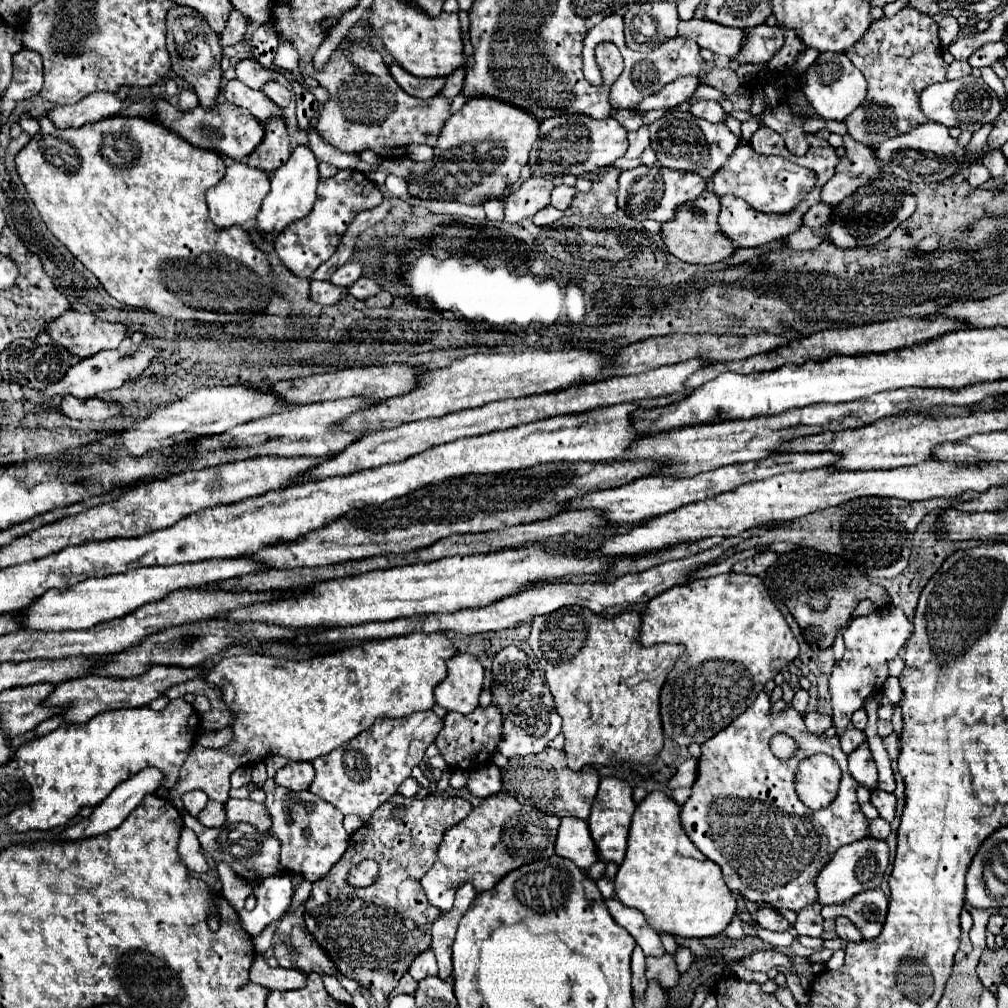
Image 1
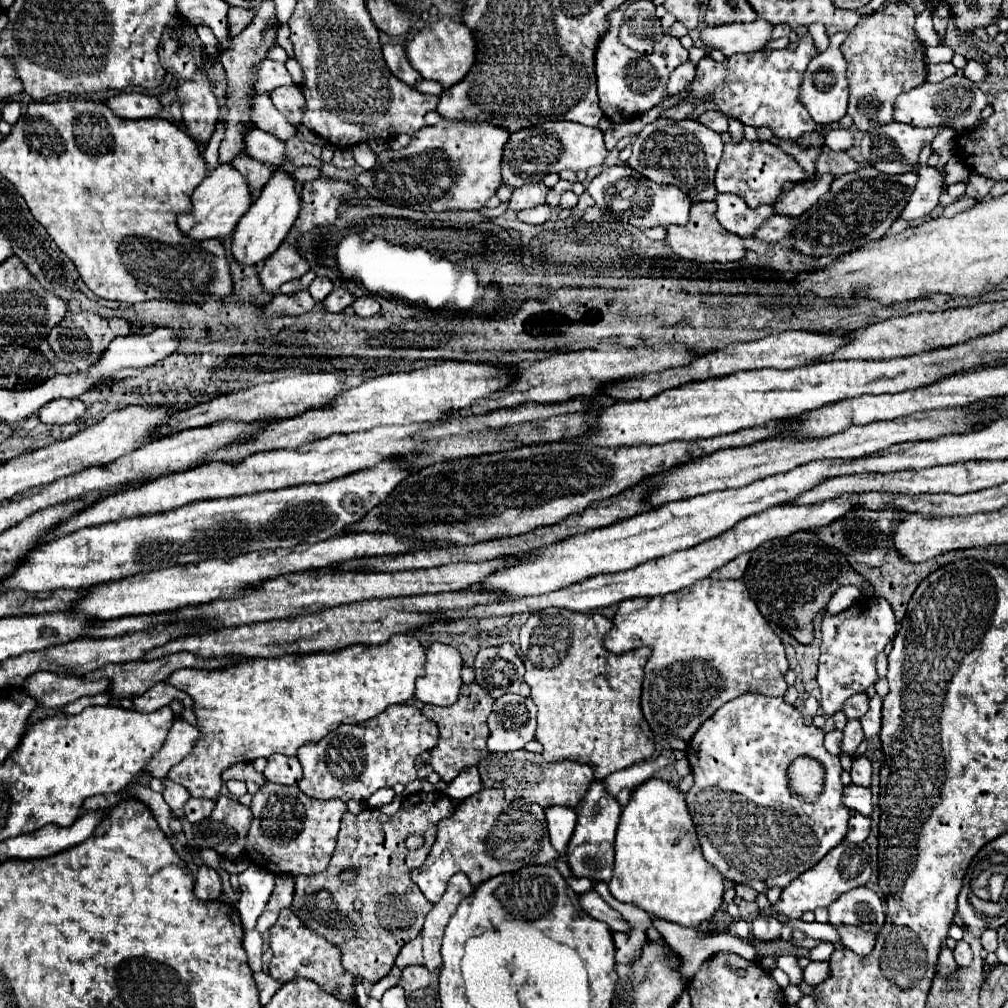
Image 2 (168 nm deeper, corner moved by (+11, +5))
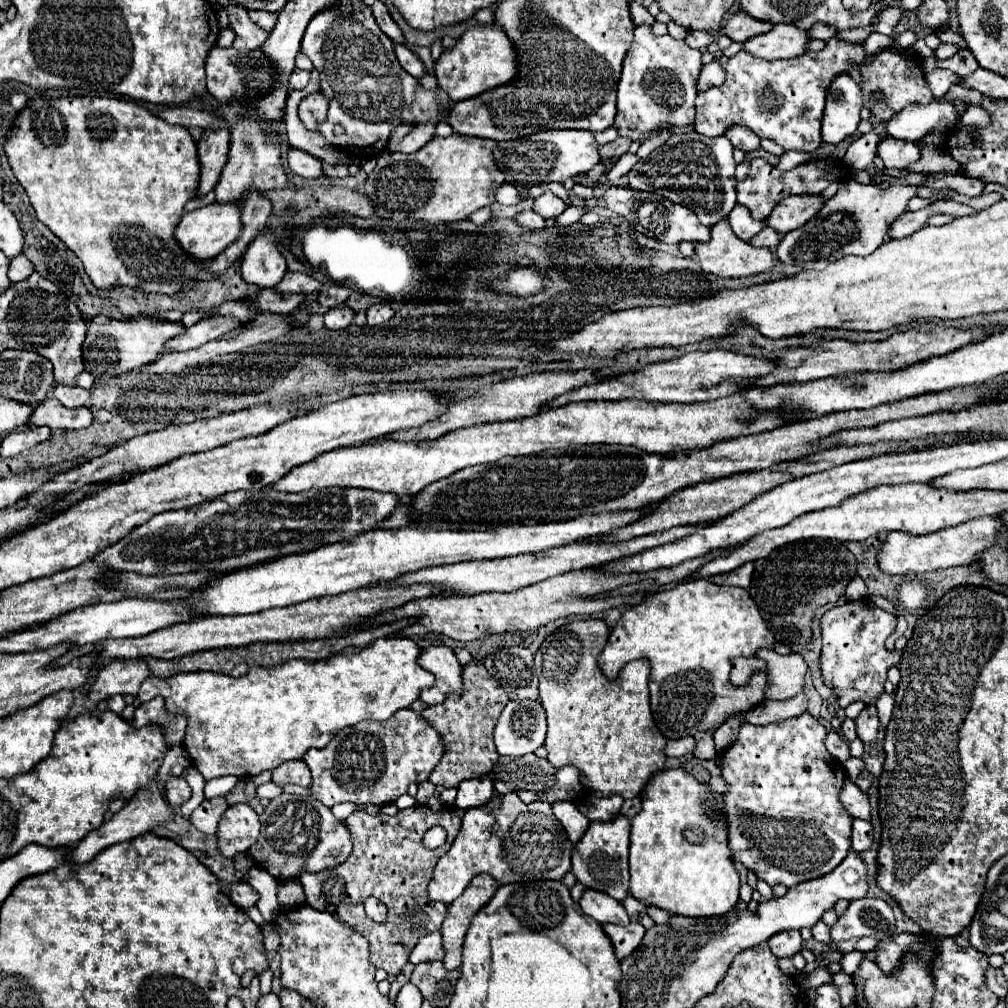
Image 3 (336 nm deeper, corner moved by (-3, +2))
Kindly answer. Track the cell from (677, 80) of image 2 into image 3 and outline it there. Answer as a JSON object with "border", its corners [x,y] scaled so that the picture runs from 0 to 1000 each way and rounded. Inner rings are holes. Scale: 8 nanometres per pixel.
{"border":[[[708,60],[696,67],[694,79],[692,79],[692,89],[698,91],[698,89],[702,89],[706,85],[714,85],[714,83],[718,83],[718,67],[712,60]]]}

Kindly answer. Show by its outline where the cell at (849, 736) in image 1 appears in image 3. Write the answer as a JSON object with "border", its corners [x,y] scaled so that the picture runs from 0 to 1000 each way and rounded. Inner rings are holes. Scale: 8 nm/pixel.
{"border":[[[821,724],[821,728],[819,728],[819,734],[817,734],[817,738],[819,738],[819,742],[821,742],[821,746],[829,752],[829,754],[833,754],[835,758],[843,752],[843,742],[835,736],[835,732],[827,726],[827,724]]]}

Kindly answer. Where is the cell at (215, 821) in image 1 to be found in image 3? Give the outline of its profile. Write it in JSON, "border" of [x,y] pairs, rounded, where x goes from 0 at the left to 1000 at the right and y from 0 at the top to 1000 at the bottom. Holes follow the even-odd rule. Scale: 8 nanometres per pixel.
{"border":[[[208,792],[202,794],[190,808],[188,808],[188,815],[202,825],[204,829],[214,829],[216,823],[216,813],[218,810],[226,804],[226,794],[224,792]]]}

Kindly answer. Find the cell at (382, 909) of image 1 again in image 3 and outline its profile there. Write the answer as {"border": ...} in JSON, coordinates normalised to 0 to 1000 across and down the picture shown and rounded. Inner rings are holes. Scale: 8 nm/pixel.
{"border":[[[409,800],[397,804],[393,810],[383,810],[379,806],[365,808],[355,802],[341,813],[341,817],[347,823],[347,833],[351,839],[347,851],[333,861],[302,865],[296,873],[302,881],[302,889],[306,889],[304,895],[310,901],[327,905],[357,925],[367,935],[367,954],[373,960],[381,960],[385,968],[393,968],[405,954],[405,948],[417,929],[437,923],[442,911],[442,899],[438,895],[429,895],[423,879],[429,873],[435,851],[446,843],[446,837],[454,827],[456,812],[446,800],[440,800],[438,806],[429,806],[425,800]],[[433,817],[440,819],[444,831],[438,841],[427,843],[419,837],[419,831],[423,823]],[[367,889],[383,897],[383,917],[373,917],[363,909],[361,893]]]}

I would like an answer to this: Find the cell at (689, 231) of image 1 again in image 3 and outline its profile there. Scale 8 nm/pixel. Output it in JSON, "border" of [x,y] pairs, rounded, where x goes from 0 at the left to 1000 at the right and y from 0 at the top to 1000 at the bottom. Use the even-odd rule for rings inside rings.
{"border":[[[714,218],[714,222],[706,224],[706,238],[702,242],[690,242],[690,254],[698,270],[714,274],[714,276],[738,276],[754,270],[762,270],[768,264],[768,254],[762,246],[746,246],[742,240],[734,238],[724,226],[722,218]]]}

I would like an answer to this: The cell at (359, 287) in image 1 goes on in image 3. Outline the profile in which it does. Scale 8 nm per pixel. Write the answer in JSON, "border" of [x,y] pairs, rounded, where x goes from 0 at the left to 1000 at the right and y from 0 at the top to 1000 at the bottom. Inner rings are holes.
{"border":[[[345,304],[329,306],[321,312],[321,323],[325,327],[339,327],[339,325],[345,325],[349,321],[349,315],[351,315],[351,310]]]}

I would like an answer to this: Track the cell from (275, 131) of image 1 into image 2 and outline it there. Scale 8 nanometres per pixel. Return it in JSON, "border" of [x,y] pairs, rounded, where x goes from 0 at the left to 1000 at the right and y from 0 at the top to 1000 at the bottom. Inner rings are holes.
{"border":[[[236,154],[230,160],[230,164],[248,180],[248,189],[252,191],[252,195],[256,195],[256,191],[260,189],[260,186],[264,184],[264,180],[270,174],[270,164],[264,164],[264,162],[250,158],[246,154]]]}

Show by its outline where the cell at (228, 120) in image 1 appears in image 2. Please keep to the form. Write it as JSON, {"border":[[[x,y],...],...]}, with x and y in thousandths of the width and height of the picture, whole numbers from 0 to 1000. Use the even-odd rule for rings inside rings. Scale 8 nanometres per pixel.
{"border":[[[246,126],[242,130],[242,152],[256,160],[268,160],[268,164],[274,166],[284,158],[284,144],[256,126]]]}

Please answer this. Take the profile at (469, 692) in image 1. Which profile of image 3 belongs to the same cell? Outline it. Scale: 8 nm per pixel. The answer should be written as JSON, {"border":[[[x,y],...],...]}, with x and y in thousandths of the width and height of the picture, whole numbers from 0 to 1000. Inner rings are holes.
{"border":[[[425,641],[417,645],[415,659],[429,667],[433,677],[427,683],[419,683],[417,694],[425,700],[437,698],[444,687],[458,687],[458,659],[452,655],[444,641]]]}

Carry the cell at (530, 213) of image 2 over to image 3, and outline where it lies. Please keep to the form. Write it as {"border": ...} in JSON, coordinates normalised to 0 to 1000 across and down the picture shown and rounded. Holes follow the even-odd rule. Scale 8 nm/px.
{"border":[[[520,208],[516,210],[512,216],[510,216],[516,224],[520,224],[522,228],[530,230],[530,228],[536,228],[540,224],[540,216],[538,214],[532,214],[530,208]]]}

